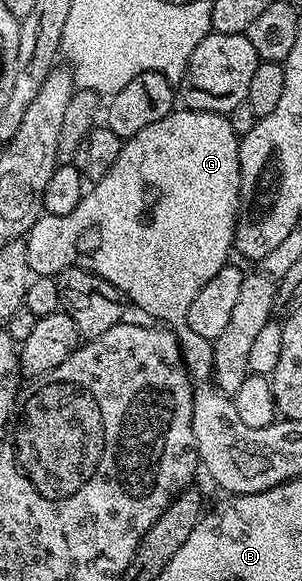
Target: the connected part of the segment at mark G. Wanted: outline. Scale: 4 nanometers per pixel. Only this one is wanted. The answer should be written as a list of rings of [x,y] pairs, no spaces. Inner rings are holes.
[[[181,107],[166,114],[166,118],[161,118],[159,122],[153,122],[146,126],[146,130],[138,130],[138,134],[127,137],[124,140],[122,150],[110,166],[106,175],[95,181],[81,196],[78,206],[65,216],[41,215],[40,219],[34,222],[34,226],[26,233],[26,243],[28,246],[28,257],[30,266],[36,276],[55,277],[57,272],[64,268],[84,268],[88,272],[98,274],[98,278],[106,278],[115,288],[121,289],[133,305],[143,308],[151,314],[158,312],[168,312],[172,308],[171,300],[174,303],[183,305],[186,296],[172,292],[168,288],[188,288],[195,290],[206,286],[218,270],[222,270],[224,265],[229,263],[234,252],[234,241],[236,239],[236,217],[240,214],[240,163],[238,162],[238,150],[240,149],[240,137],[237,136],[234,126],[230,126],[227,115],[219,112],[196,112],[192,108]]]

